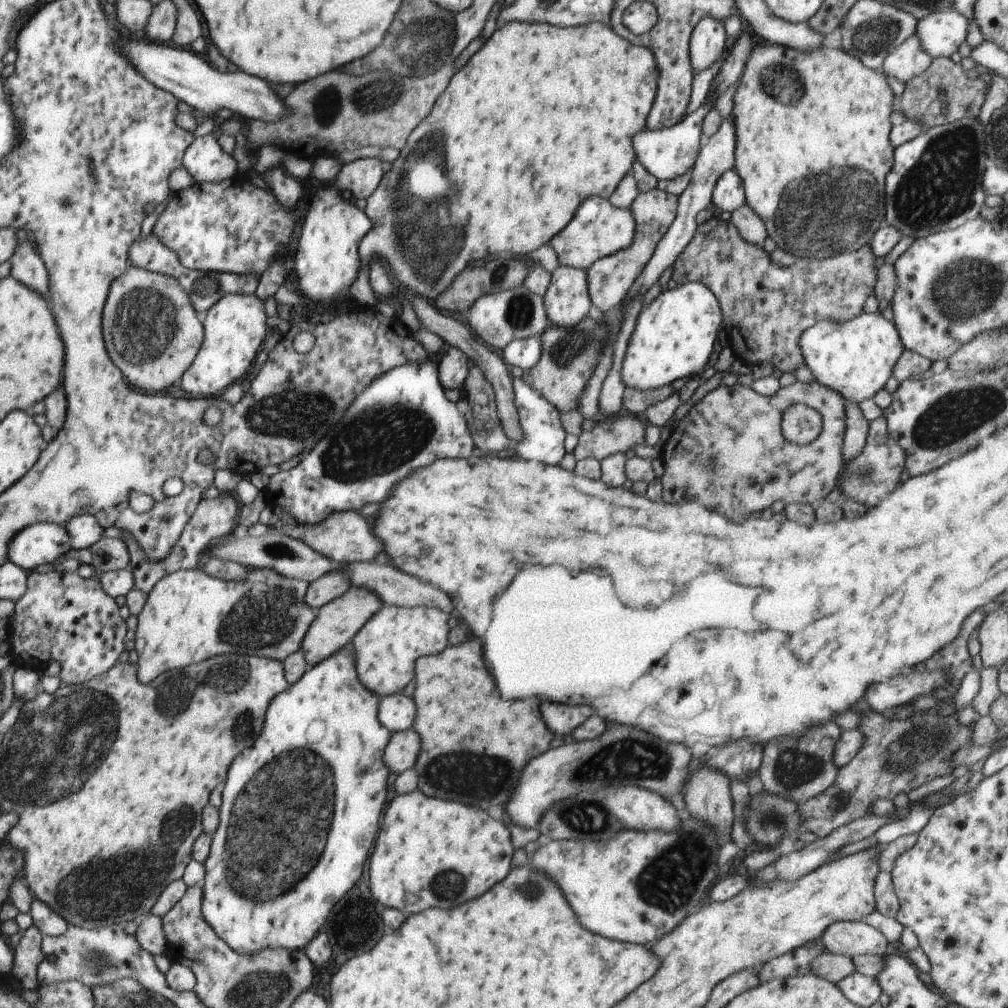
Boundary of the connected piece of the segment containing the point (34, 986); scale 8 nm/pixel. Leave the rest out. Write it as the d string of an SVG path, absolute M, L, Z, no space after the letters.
M31 926L25 930L24 936L13 950L13 967L10 974L22 981L24 989L38 990L40 987L37 982L37 966L44 958L42 939L40 930Z

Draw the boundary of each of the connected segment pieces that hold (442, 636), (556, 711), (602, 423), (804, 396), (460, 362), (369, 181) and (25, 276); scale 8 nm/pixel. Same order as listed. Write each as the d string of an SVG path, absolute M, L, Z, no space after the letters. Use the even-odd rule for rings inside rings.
M383 605L353 639L357 673L362 684L380 698L402 693L414 680L416 659L438 654L448 646L452 622L450 614L440 609Z
M542 702L545 723L553 733L565 736L571 734L587 718L593 715L590 705L570 706L569 704L554 704L554 702Z
M614 416L599 418L592 430L582 432L578 437L578 444L573 450L573 455L577 461L594 457L601 461L603 458L614 453L630 454L629 448L634 444L644 444L644 434L646 425L640 424L639 420L632 416Z
M796 381L794 384L788 385L785 388L781 388L774 396L765 397L758 394L752 387L746 388L742 385L734 385L733 387L726 386L724 384L717 387L715 390L707 393L701 400L696 402L696 408L698 408L698 414L700 414L700 420L694 420L692 428L686 428L686 430L680 430L680 426L677 426L671 433L670 438L662 446L662 461L664 465L664 473L661 476L661 483L663 486L664 502L684 502L684 498L688 496L688 500L694 500L704 506L708 506L708 510L722 510L730 520L734 522L744 522L748 514L752 512L762 512L765 508L770 508L776 500L782 500L786 505L794 503L802 503L803 505L815 505L825 500L825 498L837 487L838 475L840 474L843 463L845 462L842 454L843 434L845 431L845 399L840 393L821 385L820 383L802 383ZM794 403L804 403L809 407L815 408L823 418L823 429L820 436L807 445L792 444L783 437L781 429L781 422L783 419L783 412Z
M450 347L448 352L440 358L439 381L444 389L462 389L463 382L468 376L469 357L458 347Z
M377 157L359 158L344 164L332 186L352 191L354 200L368 198L384 176L382 161Z
M25 229L16 231L17 250L9 260L11 264L9 276L39 293L47 292L49 295L48 269L45 267L45 261L42 260L40 252L30 245L27 233L28 230Z

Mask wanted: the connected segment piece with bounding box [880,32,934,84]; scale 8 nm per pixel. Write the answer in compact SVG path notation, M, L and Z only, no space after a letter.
M915 32L886 56L880 72L894 76L906 84L911 78L922 74L933 60L923 49Z

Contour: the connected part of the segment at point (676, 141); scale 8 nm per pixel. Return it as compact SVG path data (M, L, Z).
M708 92L706 101L695 111L684 117L682 122L653 131L645 130L634 135L633 147L638 159L644 168L655 176L657 180L674 180L678 176L684 176L695 168L695 162L700 152L700 134L703 120L708 111L714 106L715 93Z

